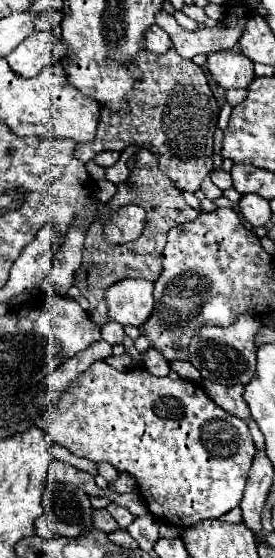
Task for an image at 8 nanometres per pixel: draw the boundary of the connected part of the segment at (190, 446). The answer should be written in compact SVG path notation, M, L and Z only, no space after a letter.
M95 361L85 373L69 383L67 391L43 421L49 439L69 449L75 457L87 457L95 463L105 461L133 475L143 501L147 501L147 509L161 521L181 529L203 519L217 519L235 509L243 497L251 455L255 455L255 443L243 419L215 405L199 385L183 379L173 381L169 377L155 377L143 367L117 371L105 361Z

